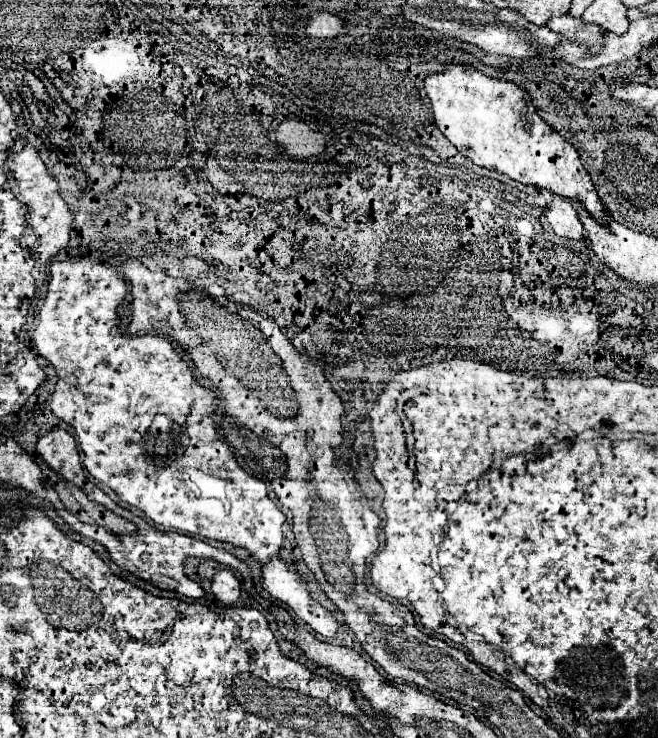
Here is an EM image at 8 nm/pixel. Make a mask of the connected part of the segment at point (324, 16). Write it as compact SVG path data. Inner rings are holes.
M316 13L312 15L312 19L306 25L306 33L310 37L318 37L318 39L326 39L326 37L336 37L346 33L342 19L338 19L336 15L330 13Z

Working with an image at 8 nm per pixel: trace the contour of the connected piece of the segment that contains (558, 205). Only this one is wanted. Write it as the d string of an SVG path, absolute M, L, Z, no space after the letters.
M552 195L552 203L546 207L546 219L552 225L554 233L568 239L580 239L582 237L582 223L578 219L576 209L572 203L560 195Z

